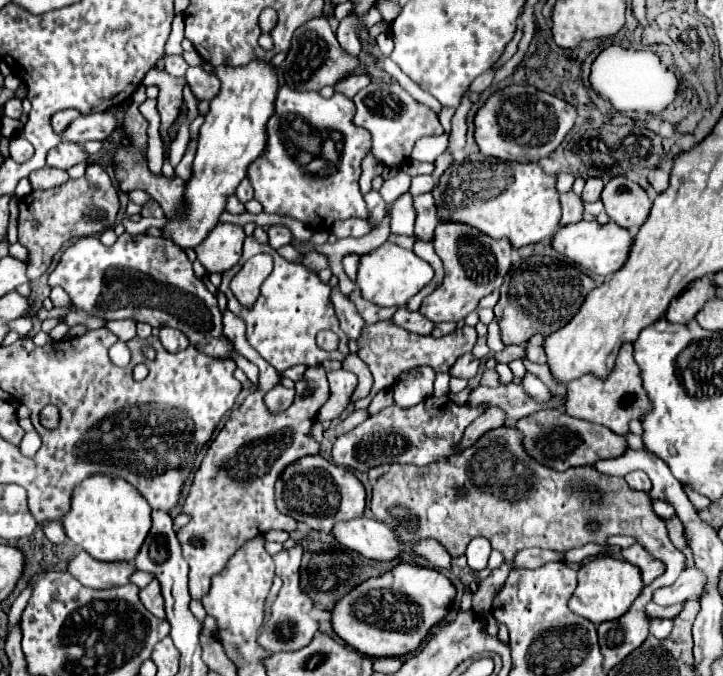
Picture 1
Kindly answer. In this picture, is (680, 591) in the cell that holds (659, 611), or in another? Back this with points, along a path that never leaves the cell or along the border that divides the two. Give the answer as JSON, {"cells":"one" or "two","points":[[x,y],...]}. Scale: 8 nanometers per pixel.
{"cells":"two","points":[[653,601],[656,604],[665,607],[686,601]]}

